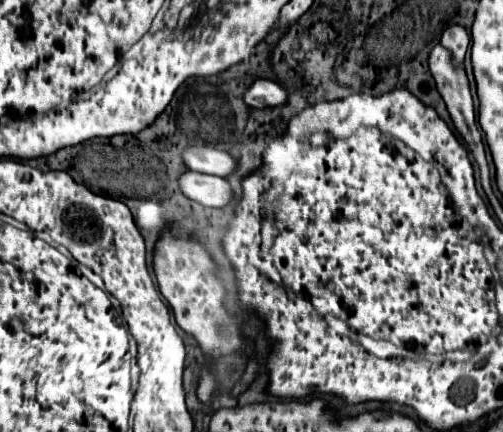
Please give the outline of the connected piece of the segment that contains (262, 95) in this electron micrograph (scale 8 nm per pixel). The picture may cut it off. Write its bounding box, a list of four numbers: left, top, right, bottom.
[243,80,287,108]

